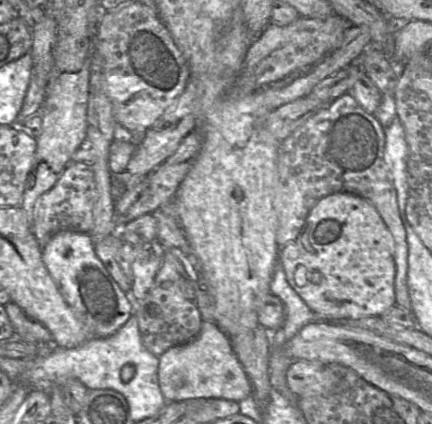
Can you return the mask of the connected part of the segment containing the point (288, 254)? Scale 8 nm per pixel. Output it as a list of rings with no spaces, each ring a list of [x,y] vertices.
[[[350,193],[322,198],[298,236],[280,249],[279,262],[293,289],[321,322],[382,316],[396,305],[395,241],[367,199]]]

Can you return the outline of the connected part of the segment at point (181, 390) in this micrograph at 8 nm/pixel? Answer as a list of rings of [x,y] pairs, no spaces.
[[[203,321],[196,338],[159,356],[158,380],[167,401],[218,398],[240,402],[250,397],[253,391],[228,335],[214,321]]]

